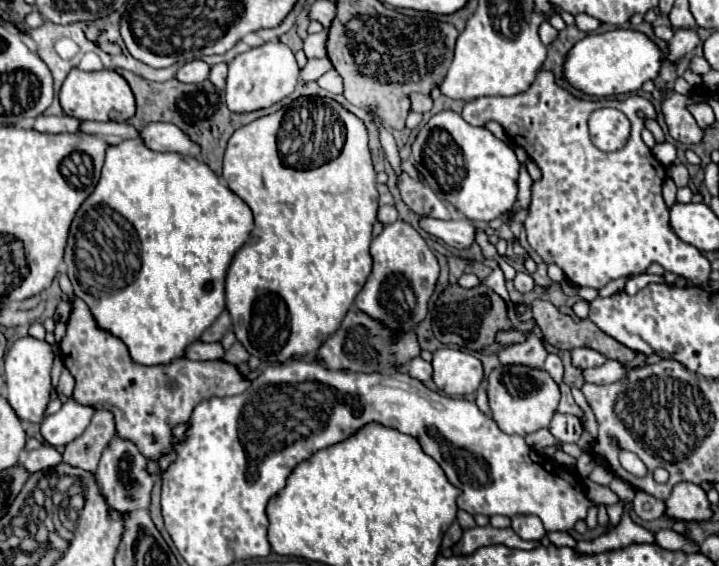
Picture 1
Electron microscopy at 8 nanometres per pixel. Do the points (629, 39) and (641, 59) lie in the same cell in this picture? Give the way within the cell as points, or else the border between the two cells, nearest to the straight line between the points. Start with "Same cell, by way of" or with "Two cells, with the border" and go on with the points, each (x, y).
Same cell, by way of (637, 49)

